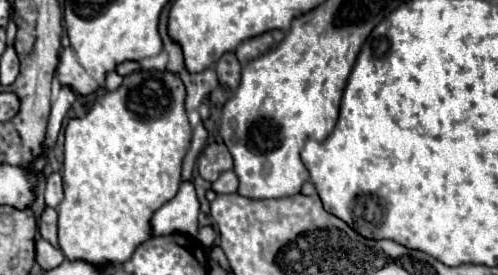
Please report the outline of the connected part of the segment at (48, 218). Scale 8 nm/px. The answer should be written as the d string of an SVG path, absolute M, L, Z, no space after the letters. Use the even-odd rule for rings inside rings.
M48 206L44 208L38 230L40 230L40 236L44 240L48 240L50 244L58 246L58 236L56 236L56 232L58 232L58 214L56 214L54 208L48 208Z

